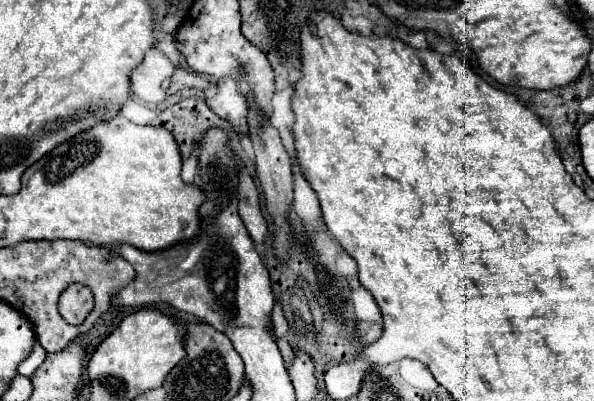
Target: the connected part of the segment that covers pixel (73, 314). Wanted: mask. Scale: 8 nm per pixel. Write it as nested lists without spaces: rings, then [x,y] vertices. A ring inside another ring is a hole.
[[[84,285],[66,287],[58,301],[60,315],[72,325],[80,325],[86,319],[86,315],[92,311],[92,305],[94,305],[92,291]]]

